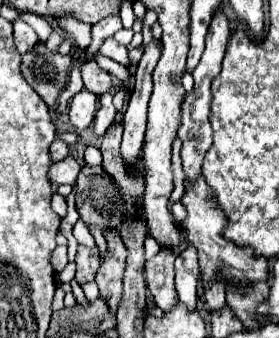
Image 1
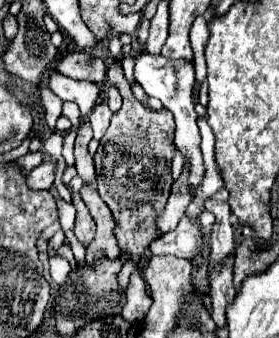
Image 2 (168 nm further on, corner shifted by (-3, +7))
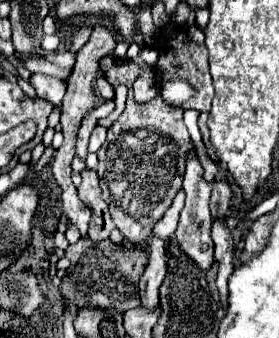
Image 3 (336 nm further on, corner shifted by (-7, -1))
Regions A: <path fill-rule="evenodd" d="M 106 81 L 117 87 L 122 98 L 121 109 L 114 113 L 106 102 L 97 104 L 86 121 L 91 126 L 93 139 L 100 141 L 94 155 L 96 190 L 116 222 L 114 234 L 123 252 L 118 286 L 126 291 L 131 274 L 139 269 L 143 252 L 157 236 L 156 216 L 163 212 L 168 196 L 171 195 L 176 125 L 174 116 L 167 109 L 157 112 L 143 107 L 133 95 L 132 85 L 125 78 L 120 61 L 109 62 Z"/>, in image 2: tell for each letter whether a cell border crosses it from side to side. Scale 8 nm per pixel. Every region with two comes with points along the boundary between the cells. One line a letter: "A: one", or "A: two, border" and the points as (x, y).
A: two, border (113, 112), (107, 127), (100, 141)

